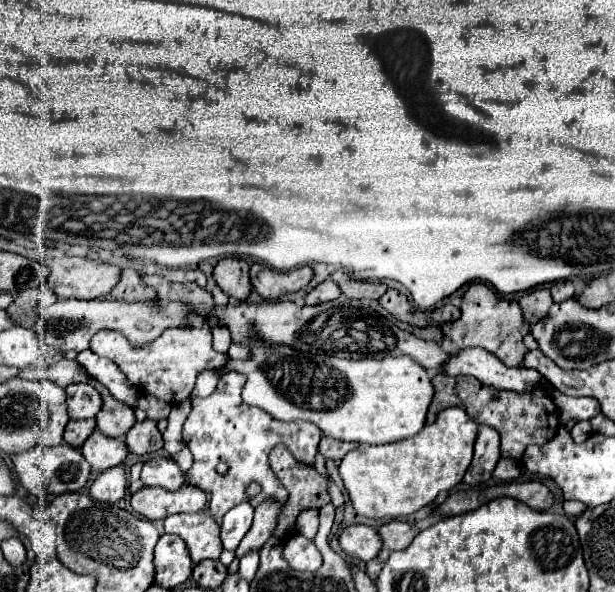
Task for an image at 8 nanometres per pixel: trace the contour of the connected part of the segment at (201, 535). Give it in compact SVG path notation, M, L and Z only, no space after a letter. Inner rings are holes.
M203 511L193 515L169 515L165 519L165 533L175 533L187 543L193 565L205 559L219 559L223 553L219 523Z

